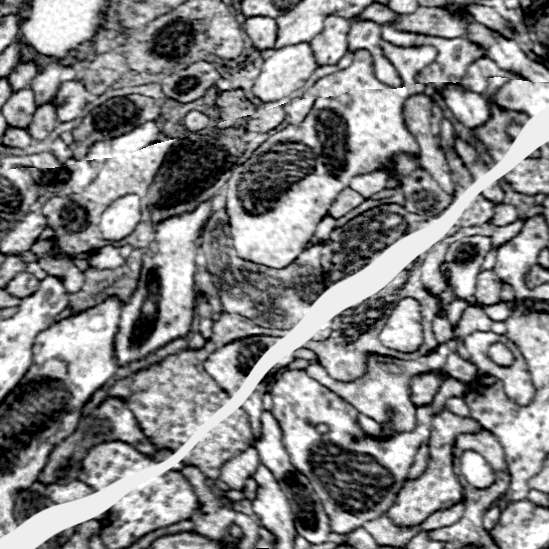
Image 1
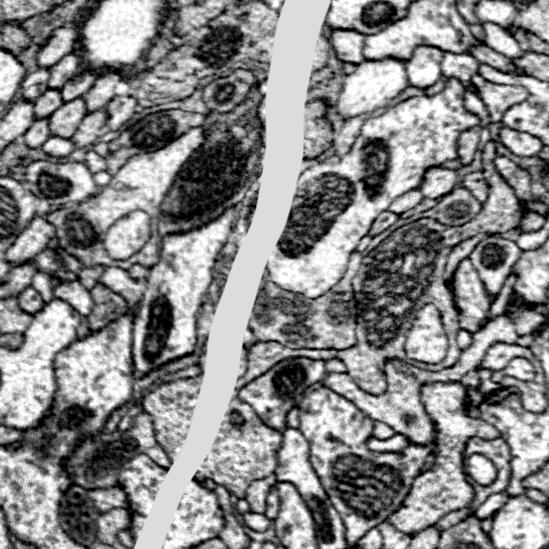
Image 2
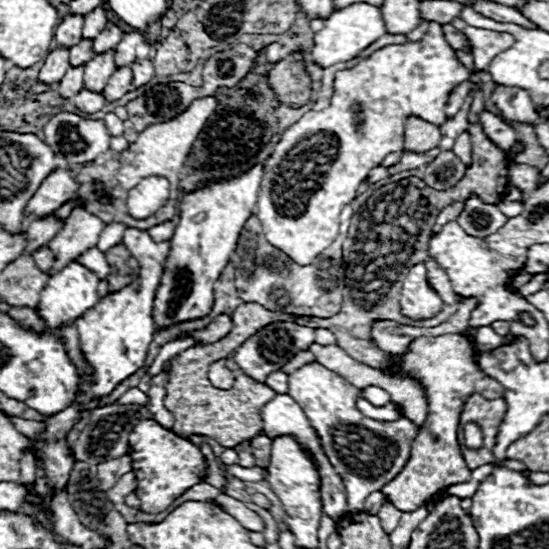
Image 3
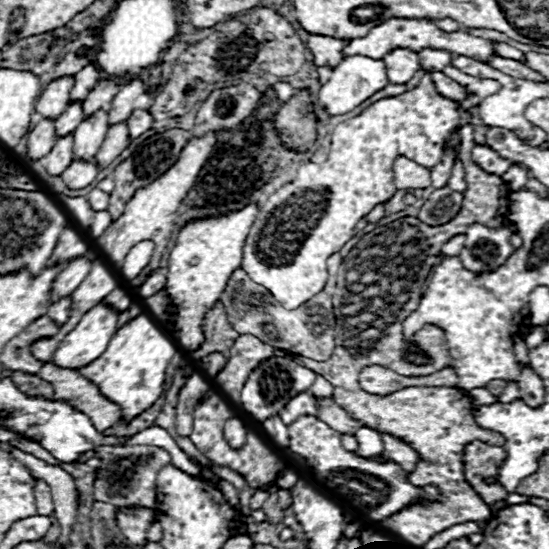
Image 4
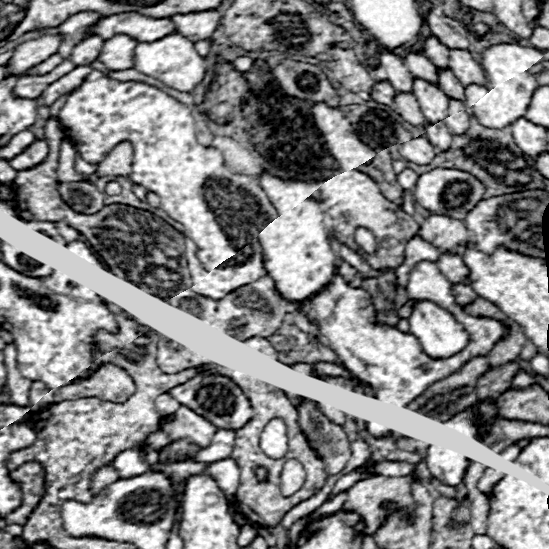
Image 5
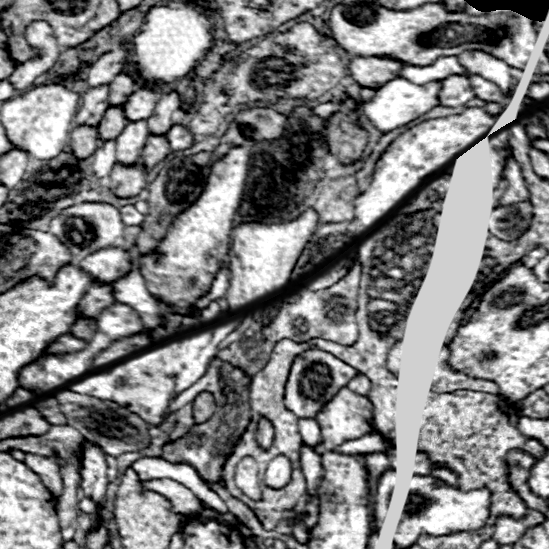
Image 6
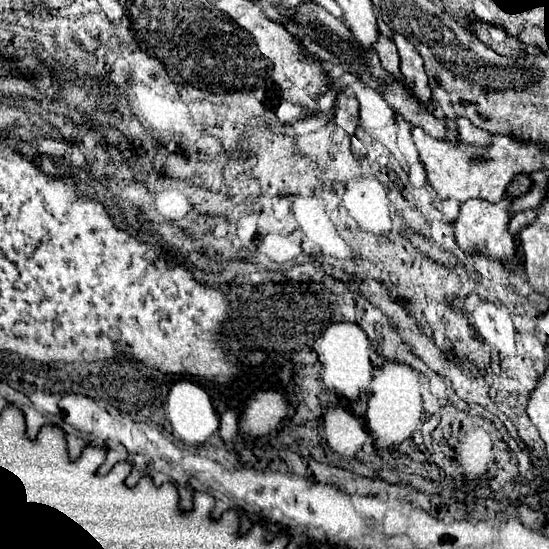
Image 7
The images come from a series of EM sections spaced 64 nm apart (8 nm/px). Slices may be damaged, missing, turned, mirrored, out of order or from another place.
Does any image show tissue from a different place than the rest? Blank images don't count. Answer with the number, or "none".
7

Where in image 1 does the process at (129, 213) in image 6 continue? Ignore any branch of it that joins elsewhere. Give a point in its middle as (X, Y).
(61, 151)

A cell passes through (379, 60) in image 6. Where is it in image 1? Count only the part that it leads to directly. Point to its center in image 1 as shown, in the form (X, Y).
(264, 32)

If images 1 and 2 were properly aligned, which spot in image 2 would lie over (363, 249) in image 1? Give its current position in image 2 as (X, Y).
(397, 271)

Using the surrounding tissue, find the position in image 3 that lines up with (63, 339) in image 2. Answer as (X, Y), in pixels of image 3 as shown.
(78, 307)

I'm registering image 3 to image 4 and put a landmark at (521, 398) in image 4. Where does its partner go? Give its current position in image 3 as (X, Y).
(525, 342)

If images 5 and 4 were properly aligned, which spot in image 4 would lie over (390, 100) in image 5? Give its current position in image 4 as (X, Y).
(138, 124)

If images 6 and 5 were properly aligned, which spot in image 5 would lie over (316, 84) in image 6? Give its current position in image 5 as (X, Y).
(245, 33)

